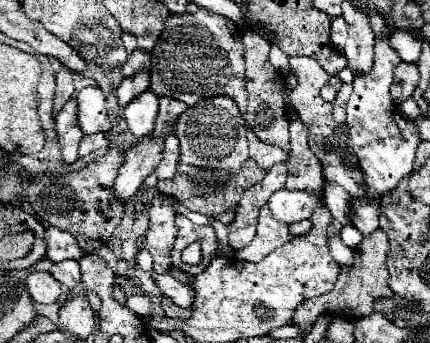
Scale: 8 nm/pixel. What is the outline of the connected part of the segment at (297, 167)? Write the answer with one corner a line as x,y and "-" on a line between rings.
290,113
290,157
286,161
288,181
286,189
304,189
310,193
322,191
324,173
320,161
308,147
306,125
298,121
298,115

